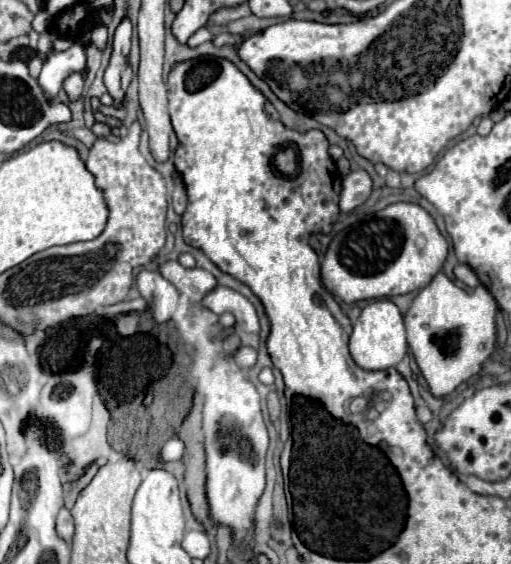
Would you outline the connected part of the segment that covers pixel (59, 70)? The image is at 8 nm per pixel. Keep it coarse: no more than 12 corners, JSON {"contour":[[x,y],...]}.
{"contour":[[79,44],[51,54],[37,78],[45,96],[55,100],[65,78],[87,62]]}

